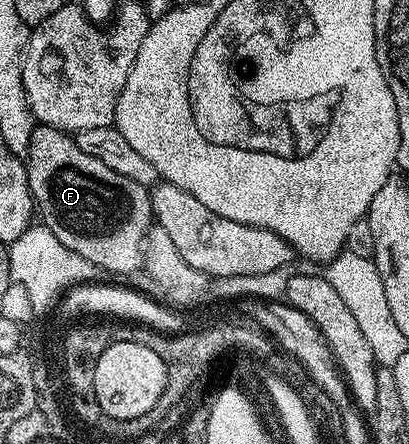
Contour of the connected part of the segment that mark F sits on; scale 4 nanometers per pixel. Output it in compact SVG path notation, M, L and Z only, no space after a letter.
M37 124L33 128L26 154L26 168L39 220L47 229L54 231L54 235L58 235L58 243L66 243L70 251L78 251L78 255L94 263L97 270L134 275L141 272L144 264L144 239L154 224L152 194L145 186L134 183L134 179L126 179L126 175L110 171L102 159L86 155L86 151L78 147L75 136L49 125Z

